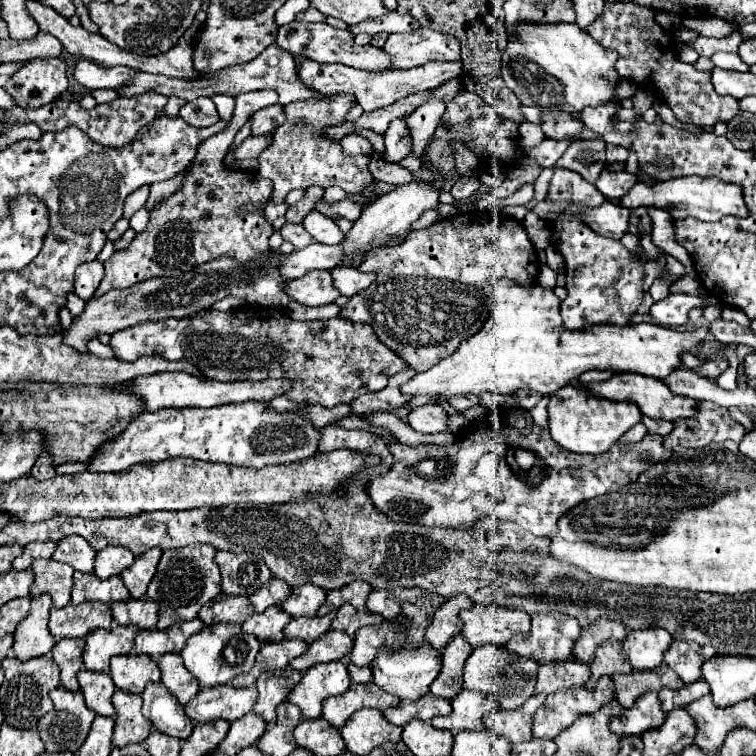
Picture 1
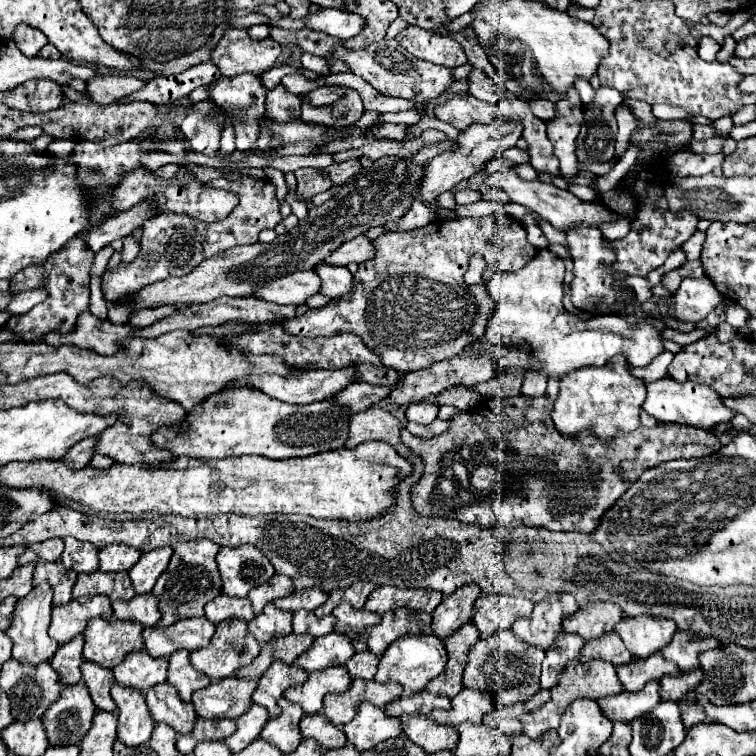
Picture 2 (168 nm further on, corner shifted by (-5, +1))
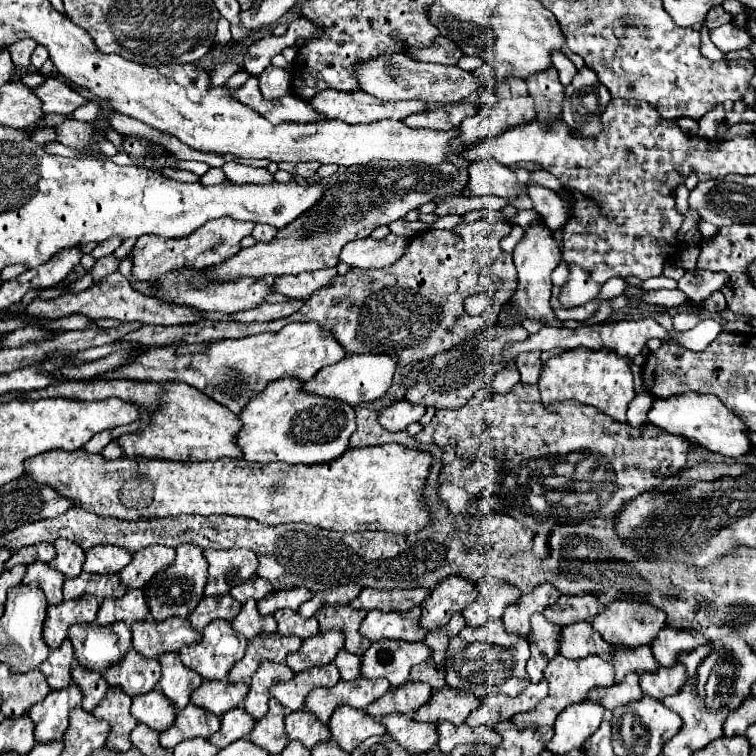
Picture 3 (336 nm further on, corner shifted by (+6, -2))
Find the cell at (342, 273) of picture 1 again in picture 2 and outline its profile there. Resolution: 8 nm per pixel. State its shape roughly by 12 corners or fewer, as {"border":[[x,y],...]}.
{"border":[[320,264],[320,294],[342,298],[352,292],[354,276],[344,266]]}

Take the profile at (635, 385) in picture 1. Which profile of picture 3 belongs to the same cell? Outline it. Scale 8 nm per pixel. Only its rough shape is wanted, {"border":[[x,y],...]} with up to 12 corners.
{"border":[[715,395],[653,399],[649,423],[713,453],[753,449],[749,429]]}

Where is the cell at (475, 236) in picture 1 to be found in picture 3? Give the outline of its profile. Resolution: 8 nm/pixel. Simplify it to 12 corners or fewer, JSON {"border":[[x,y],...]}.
{"border":[[505,219],[423,231],[281,323],[141,325],[119,341],[211,343],[317,321],[349,353],[417,363],[493,323],[463,301],[517,269]]}

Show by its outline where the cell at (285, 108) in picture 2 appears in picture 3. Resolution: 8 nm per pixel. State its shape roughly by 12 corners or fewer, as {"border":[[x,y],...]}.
{"border":[[269,65],[259,75],[265,99],[289,93],[291,73]]}

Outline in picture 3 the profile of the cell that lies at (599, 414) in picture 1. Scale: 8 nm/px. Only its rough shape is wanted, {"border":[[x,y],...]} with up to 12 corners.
{"border":[[569,349],[541,371],[543,405],[575,399],[625,421],[631,359]]}

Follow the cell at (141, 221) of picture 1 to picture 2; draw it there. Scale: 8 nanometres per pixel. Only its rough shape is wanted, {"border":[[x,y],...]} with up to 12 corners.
{"border":[[134,234],[124,238],[122,262],[134,260],[140,242]]}

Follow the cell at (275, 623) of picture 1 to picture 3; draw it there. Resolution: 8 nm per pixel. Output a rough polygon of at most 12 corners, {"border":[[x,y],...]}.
{"border":[[253,599],[243,603],[231,627],[251,641],[275,633],[273,615],[261,615]]}

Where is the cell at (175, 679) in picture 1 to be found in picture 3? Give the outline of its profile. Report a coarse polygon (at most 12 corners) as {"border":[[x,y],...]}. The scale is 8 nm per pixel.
{"border":[[177,653],[159,657],[161,691],[177,709],[189,705],[201,675]]}

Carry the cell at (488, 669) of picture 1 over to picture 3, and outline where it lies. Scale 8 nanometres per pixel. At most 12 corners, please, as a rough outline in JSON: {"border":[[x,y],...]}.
{"border":[[501,619],[449,641],[445,681],[485,699],[531,683]]}

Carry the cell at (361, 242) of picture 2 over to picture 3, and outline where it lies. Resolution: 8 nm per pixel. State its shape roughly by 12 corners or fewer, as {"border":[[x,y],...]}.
{"border":[[409,237],[357,239],[341,249],[349,267],[379,269],[395,263]]}

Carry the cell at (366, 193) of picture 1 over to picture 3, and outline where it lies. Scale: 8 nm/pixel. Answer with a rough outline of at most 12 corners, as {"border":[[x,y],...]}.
{"border":[[451,163],[339,167],[315,207],[207,277],[335,267],[345,243],[459,195]]}

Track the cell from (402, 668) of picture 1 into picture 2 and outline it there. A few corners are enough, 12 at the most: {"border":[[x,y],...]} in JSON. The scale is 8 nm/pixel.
{"border":[[402,636],[380,658],[376,682],[416,694],[444,672],[444,642]]}

